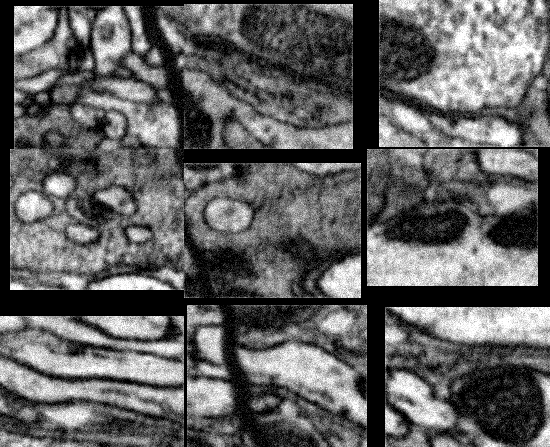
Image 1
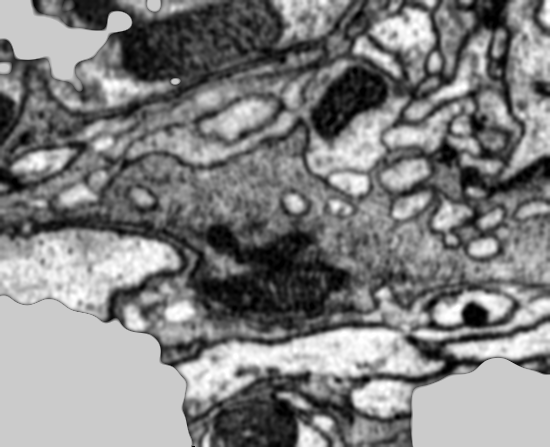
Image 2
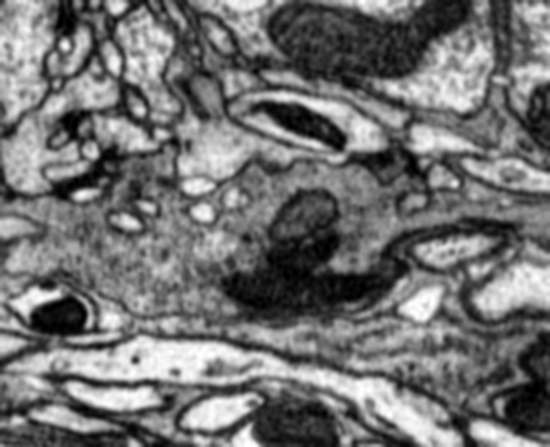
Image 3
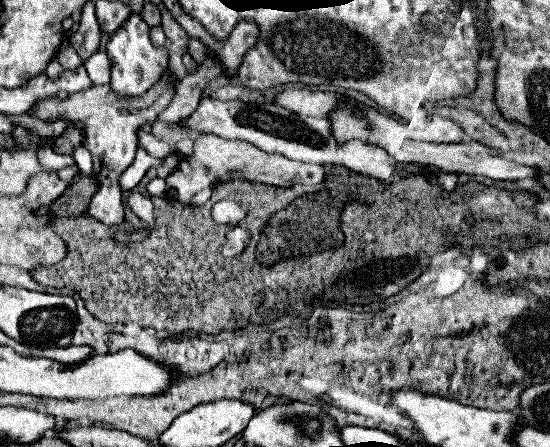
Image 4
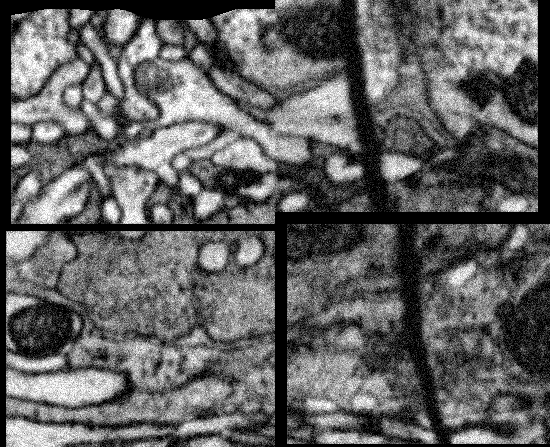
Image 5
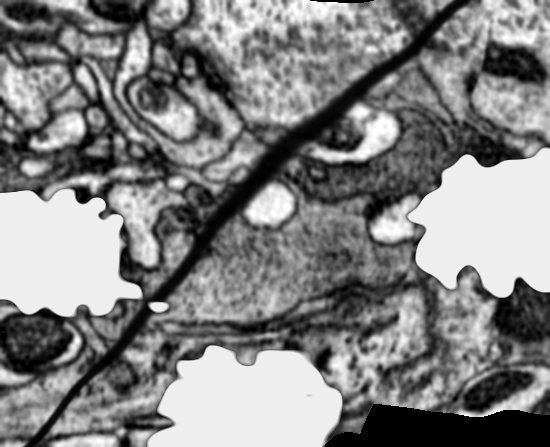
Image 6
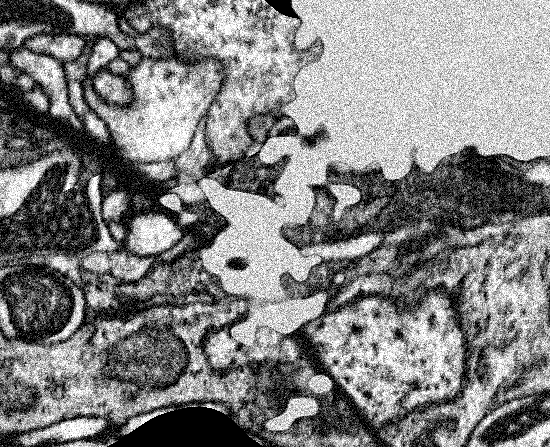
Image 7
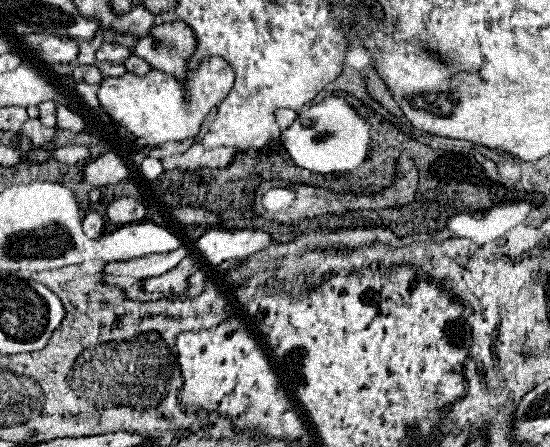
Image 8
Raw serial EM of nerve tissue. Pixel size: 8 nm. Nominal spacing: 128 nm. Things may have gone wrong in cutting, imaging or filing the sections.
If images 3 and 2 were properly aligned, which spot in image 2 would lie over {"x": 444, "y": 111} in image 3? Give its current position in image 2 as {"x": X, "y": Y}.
{"x": 105, "y": 111}

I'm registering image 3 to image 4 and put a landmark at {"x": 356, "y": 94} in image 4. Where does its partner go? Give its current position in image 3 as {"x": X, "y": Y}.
{"x": 360, "y": 84}

